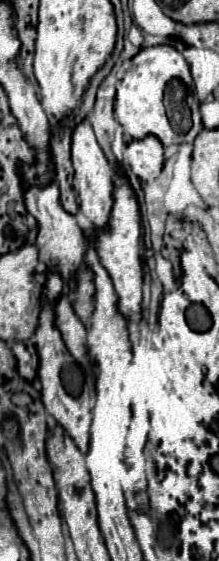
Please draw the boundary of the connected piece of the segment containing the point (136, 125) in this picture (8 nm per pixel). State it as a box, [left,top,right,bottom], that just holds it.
[114,46,202,146]

